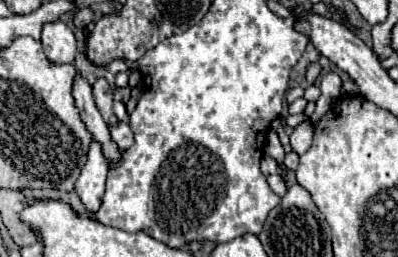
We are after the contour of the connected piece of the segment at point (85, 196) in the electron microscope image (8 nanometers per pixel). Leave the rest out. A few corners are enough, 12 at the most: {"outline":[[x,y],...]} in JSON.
{"outline":[[93,139],[87,163],[75,183],[85,207],[93,213],[105,193],[107,159]]}

